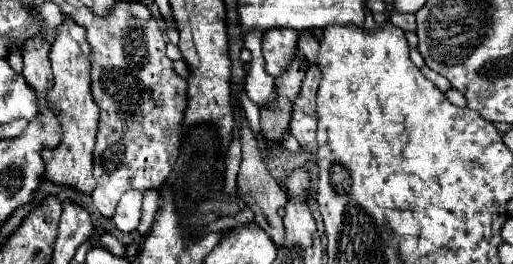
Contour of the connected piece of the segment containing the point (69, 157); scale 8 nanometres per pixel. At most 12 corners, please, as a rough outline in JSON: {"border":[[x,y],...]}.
{"border":[[69,16],[49,58],[63,142],[47,180],[91,194],[99,122],[85,28]]}

